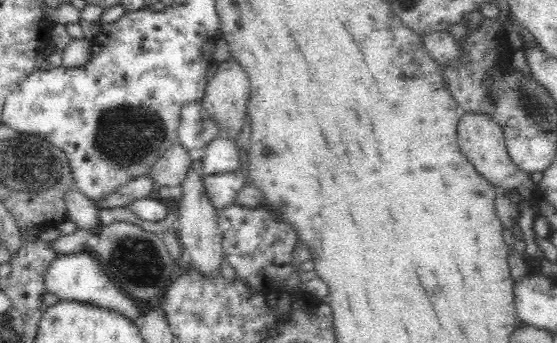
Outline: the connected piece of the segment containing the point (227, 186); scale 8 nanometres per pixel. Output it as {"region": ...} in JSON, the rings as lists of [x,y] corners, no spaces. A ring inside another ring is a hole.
{"region":[[[242,169],[232,173],[204,175],[202,180],[204,180],[204,190],[208,194],[210,203],[220,210],[230,205],[238,191],[249,183],[248,177]]]}

